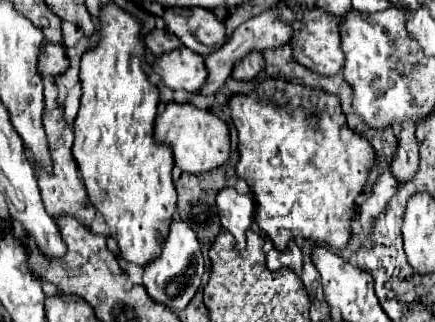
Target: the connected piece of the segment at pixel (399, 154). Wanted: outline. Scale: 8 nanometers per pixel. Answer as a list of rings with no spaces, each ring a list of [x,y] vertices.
[[[403,122],[399,132],[397,132],[399,148],[395,152],[391,170],[397,182],[409,182],[419,168],[419,146],[415,140],[415,124],[413,122]]]

